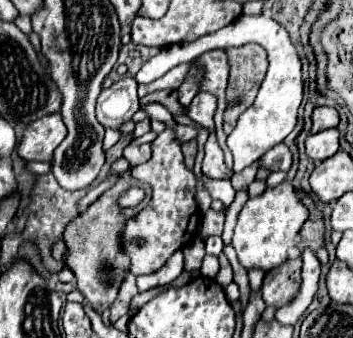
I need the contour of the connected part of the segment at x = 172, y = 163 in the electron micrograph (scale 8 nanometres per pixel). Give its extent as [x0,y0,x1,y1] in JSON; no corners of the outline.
[122,129,200,275]

